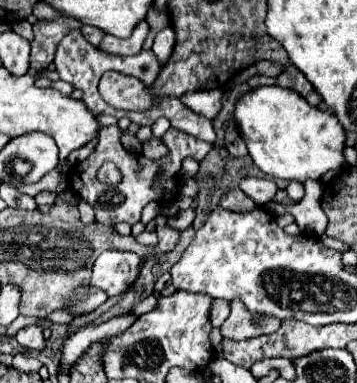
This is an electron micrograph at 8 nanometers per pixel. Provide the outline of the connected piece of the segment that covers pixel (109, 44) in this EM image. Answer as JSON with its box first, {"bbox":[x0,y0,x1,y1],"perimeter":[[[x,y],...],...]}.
{"bbox":[100,21,150,55],"perimeter":[[[140,21],[128,39],[106,35],[106,39],[102,39],[102,43],[100,43],[100,49],[108,51],[112,55],[136,55],[142,51],[142,45],[144,45],[148,33],[150,33],[150,25],[146,21]]]}

